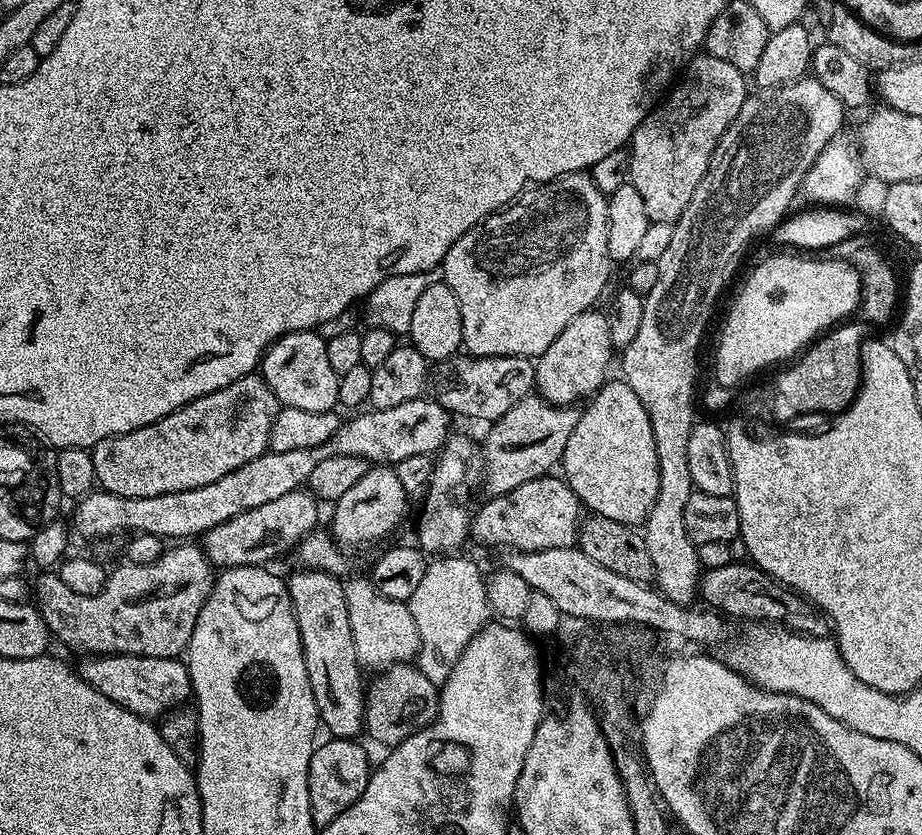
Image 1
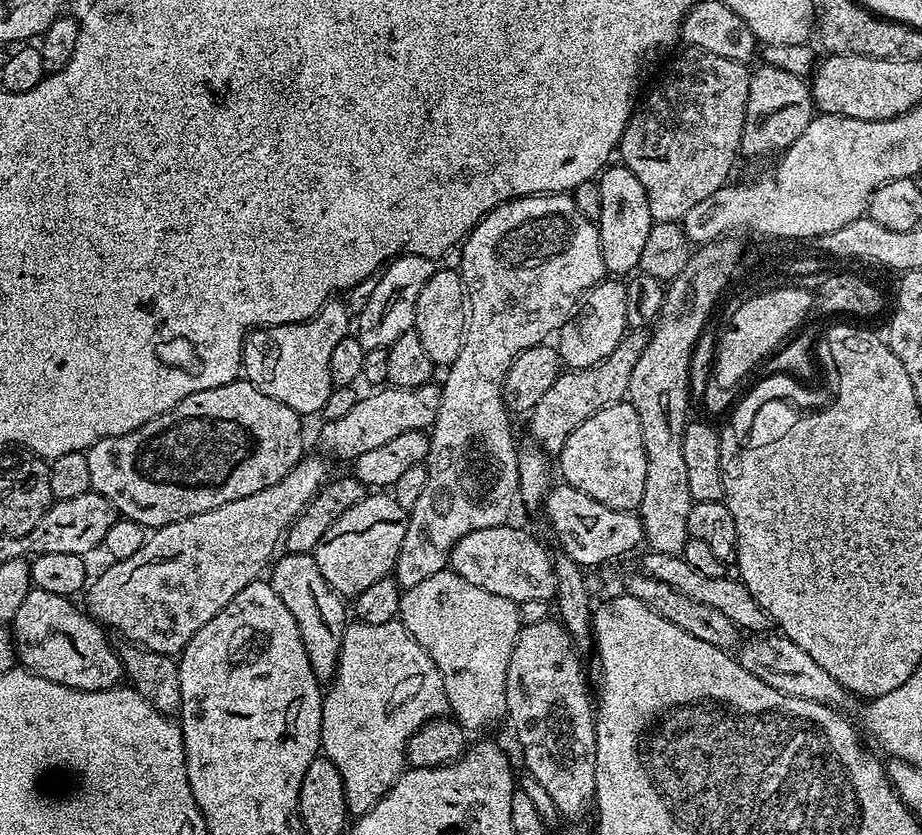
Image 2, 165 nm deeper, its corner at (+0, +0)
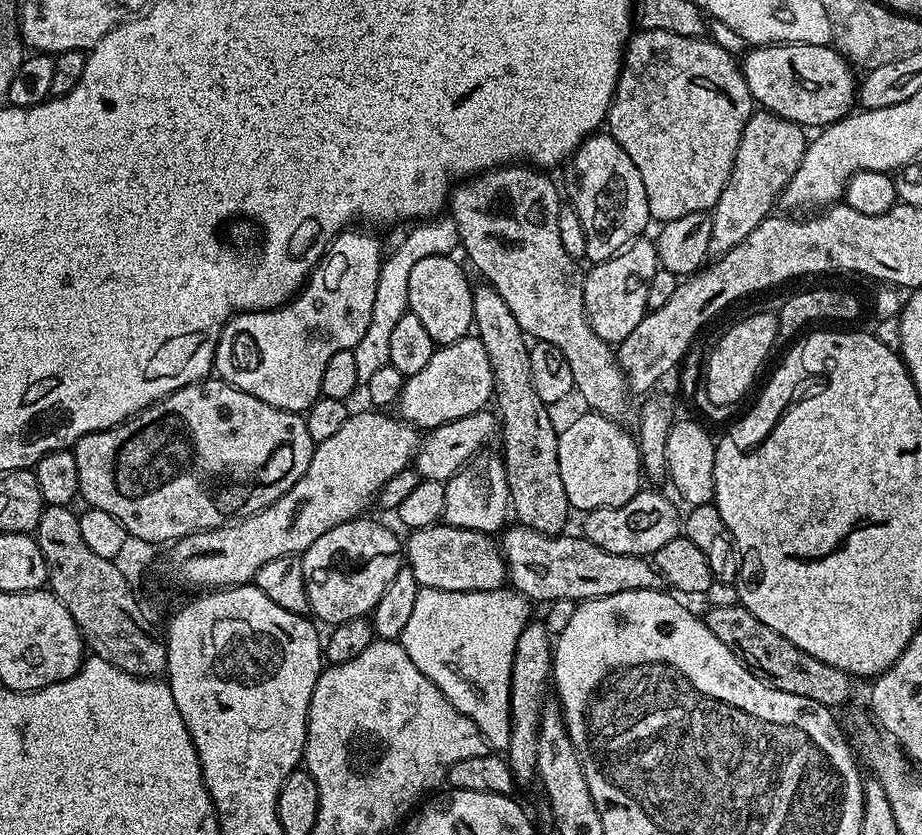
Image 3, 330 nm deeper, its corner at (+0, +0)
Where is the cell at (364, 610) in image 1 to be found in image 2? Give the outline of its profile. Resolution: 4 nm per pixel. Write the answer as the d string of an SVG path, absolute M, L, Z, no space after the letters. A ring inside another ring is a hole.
M399 619L377 624L352 622L345 627L336 675L323 698L322 754L342 774L353 817L370 811L405 771L408 739L423 724L449 711L442 674L434 666L434 658Z

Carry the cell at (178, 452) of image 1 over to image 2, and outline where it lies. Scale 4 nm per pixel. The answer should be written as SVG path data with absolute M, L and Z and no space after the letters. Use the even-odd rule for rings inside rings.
M237 378L231 380L229 384L214 386L210 390L198 390L194 394L182 398L182 402L178 402L178 406L174 406L169 412L164 412L158 418L154 418L142 426L121 436L107 436L94 442L86 452L90 462L92 491L110 501L123 519L138 522L145 530L155 530L167 524L182 522L194 514L206 514L206 510L226 506L226 502L234 502L238 498L258 494L258 490L266 490L266 486L274 486L274 482L282 482L282 478L286 478L286 474L290 474L305 455L304 432L300 429L300 423L302 423L300 413L290 410L290 406L270 398L270 394L262 394L262 390L255 388L246 378Z

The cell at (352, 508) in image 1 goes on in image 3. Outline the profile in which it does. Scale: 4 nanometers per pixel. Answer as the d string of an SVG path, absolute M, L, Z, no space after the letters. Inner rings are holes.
M364 519L348 520L345 524L334 526L334 530L326 530L326 534L318 538L318 542L314 542L302 553L300 565L306 582L308 612L321 625L324 623L328 624L327 626L335 626L342 622L350 622L350 618L367 617L375 608L378 598L382 598L386 586L394 582L398 570L405 563L401 537L396 537L386 525L379 524L376 520Z

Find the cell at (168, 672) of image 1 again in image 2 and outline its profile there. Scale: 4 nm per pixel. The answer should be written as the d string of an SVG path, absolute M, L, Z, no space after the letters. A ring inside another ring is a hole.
M37 588L29 590L26 598L22 598L22 606L18 606L18 614L14 614L10 621L17 661L36 676L46 678L49 684L64 684L83 692L105 692L107 688L117 687L124 676L119 651L108 645L109 633L83 607L75 608L72 604L75 603L67 596L49 594L48 591Z

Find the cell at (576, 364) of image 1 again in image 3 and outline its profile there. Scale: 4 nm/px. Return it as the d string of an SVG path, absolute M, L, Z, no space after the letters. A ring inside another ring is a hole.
M637 238L623 252L617 252L601 264L592 264L584 278L584 309L590 326L598 338L613 346L621 344L630 330L642 322L648 308L648 280L654 278L656 269L660 267L655 243L644 239Z

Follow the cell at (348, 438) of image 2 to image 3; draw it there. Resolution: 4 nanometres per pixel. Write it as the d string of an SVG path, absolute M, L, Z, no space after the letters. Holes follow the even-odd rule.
M469 334L458 342L437 347L426 367L405 379L398 401L398 416L417 429L431 430L487 409L493 396L494 378L486 346L479 336Z

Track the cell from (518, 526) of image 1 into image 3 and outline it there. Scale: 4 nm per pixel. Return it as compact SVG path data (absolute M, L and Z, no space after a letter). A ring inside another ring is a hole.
M637 492L630 502L617 508L599 508L583 517L583 535L594 546L610 550L610 554L630 554L651 558L666 542L670 542L682 532L682 512L676 509L660 492Z

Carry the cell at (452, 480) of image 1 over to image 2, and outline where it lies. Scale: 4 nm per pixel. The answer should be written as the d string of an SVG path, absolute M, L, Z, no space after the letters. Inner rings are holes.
M568 194L522 196L518 200L510 200L506 204L498 205L494 211L487 212L477 222L475 228L468 233L463 241L459 252L460 264L458 263L458 271L460 277L464 280L466 304L470 309L470 315L466 320L462 350L458 350L458 358L454 358L454 362L447 365L448 377L445 378L444 384L442 383L440 388L438 414L430 429L430 439L428 441L428 459L426 461L428 477L426 478L426 486L422 489L422 495L419 496L418 502L414 502L414 506L408 512L406 538L402 538L402 550L398 550L394 579L399 582L401 589L404 590L418 586L418 582L426 582L426 578L430 578L430 574L445 571L449 567L449 552L460 539L466 537L466 534L471 534L476 530L486 530L487 527L498 527L509 519L507 516L512 512L512 503L517 503L518 500L518 458L516 457L518 440L512 437L512 428L508 425L510 413L504 406L504 376L522 353L534 346L545 343L549 339L548 335L551 332L552 335L559 333L560 327L576 314L576 309L581 303L582 297L595 284L599 284L601 280L605 279L606 276L604 259L600 249L600 229L597 221L586 218L586 214L582 214L582 210L578 210L575 199Z

